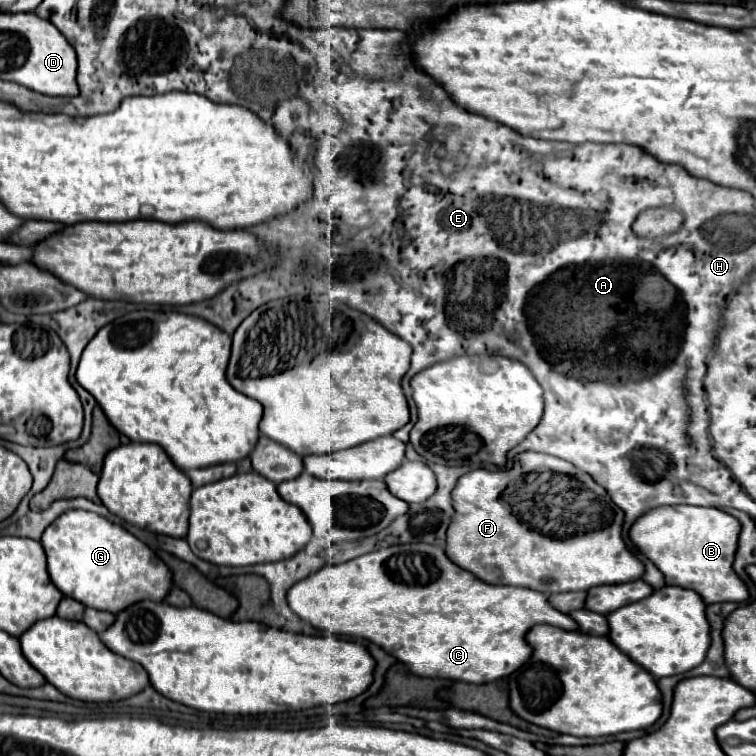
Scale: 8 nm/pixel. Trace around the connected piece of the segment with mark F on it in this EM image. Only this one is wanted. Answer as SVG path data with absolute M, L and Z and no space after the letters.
M520 453L516 455L516 463L512 469L504 471L488 471L488 469L474 469L458 479L458 485L454 487L452 493L454 501L454 521L450 521L450 529L446 531L446 555L450 561L454 561L458 567L470 571L478 579L494 585L512 585L512 587L528 587L534 591L542 593L562 593L562 591L588 591L590 587L596 585L612 585L612 583L626 583L626 581L636 581L644 573L644 565L630 553L626 543L622 541L622 519L624 513L610 501L608 493L604 487L600 487L588 473L578 471L572 463L566 463L558 457L552 455L542 455L542 453Z

